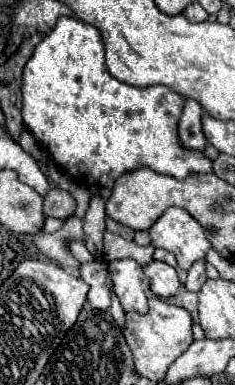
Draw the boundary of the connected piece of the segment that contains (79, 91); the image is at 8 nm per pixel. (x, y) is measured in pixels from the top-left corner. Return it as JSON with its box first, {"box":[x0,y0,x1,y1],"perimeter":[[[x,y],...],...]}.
{"box":[23,17,213,187],"perimeter":[[[61,17],[55,25],[55,29],[43,37],[43,41],[35,47],[35,53],[33,57],[27,61],[25,69],[23,69],[23,121],[25,121],[25,127],[35,135],[35,139],[51,153],[53,161],[65,169],[69,173],[69,177],[81,185],[87,185],[87,187],[113,187],[115,179],[123,173],[129,173],[133,169],[139,169],[139,167],[151,167],[153,171],[157,173],[163,173],[163,175],[171,175],[175,179],[185,179],[187,175],[193,175],[193,173],[211,173],[213,171],[213,161],[207,159],[201,151],[193,151],[193,149],[185,149],[177,137],[177,121],[181,117],[181,109],[185,105],[185,99],[171,91],[169,87],[165,85],[153,85],[153,87],[145,87],[145,89],[139,89],[139,87],[133,87],[133,85],[127,85],[127,83],[121,83],[117,81],[115,77],[111,77],[111,73],[107,71],[105,67],[105,49],[103,49],[103,41],[101,41],[101,33],[89,25],[89,23],[83,23],[75,17]]]}

